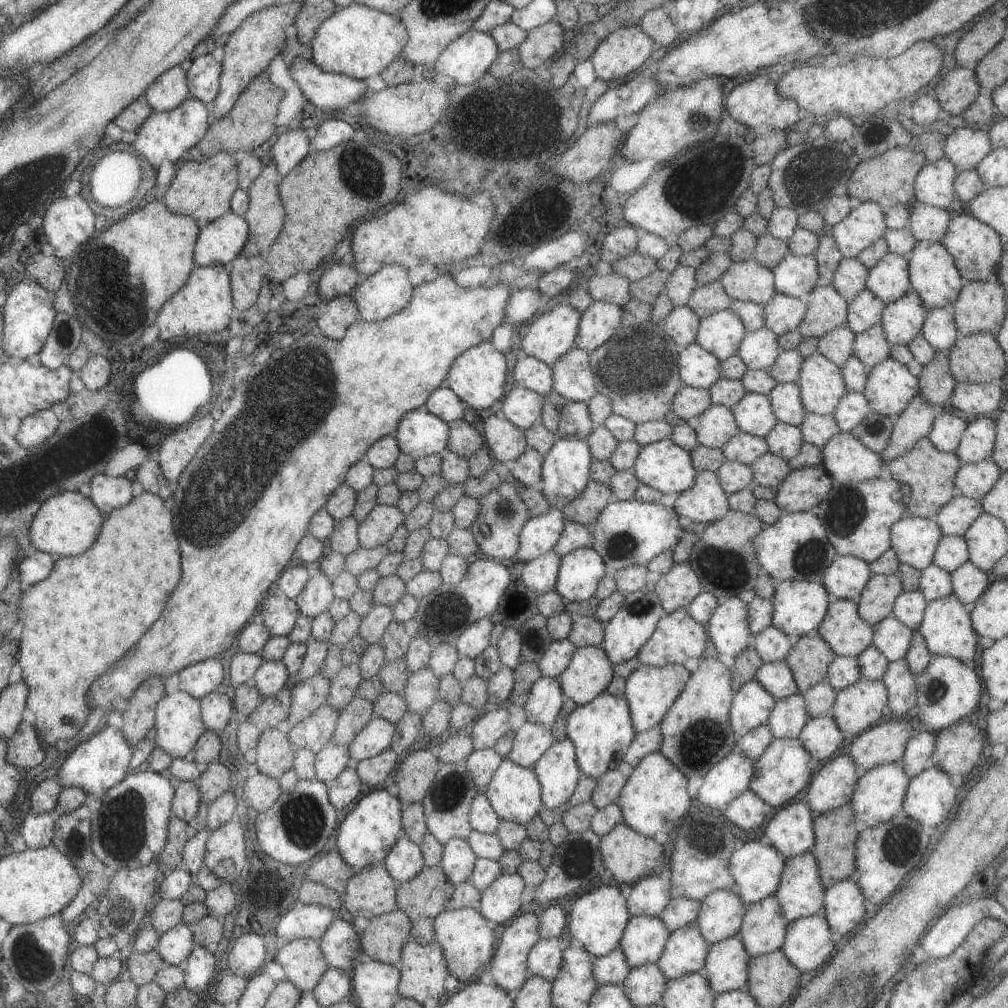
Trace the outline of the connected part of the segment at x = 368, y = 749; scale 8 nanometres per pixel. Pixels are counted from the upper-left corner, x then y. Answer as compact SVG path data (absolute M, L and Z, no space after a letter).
M372 717L346 746L350 763L356 764L384 751L390 745L393 733L394 724L379 717Z

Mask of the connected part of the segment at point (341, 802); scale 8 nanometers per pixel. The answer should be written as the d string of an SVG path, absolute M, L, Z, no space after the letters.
M352 765L346 766L327 788L328 801L335 810L345 811L359 798L361 782Z

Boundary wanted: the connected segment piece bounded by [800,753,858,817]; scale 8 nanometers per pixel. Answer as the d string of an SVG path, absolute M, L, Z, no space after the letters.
M842 753L821 766L800 798L816 817L847 803L857 779L856 764L849 755Z

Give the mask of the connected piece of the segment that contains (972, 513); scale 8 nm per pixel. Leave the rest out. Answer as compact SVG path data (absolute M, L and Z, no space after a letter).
M955 493L931 518L941 535L961 537L969 524L983 512L979 501Z

